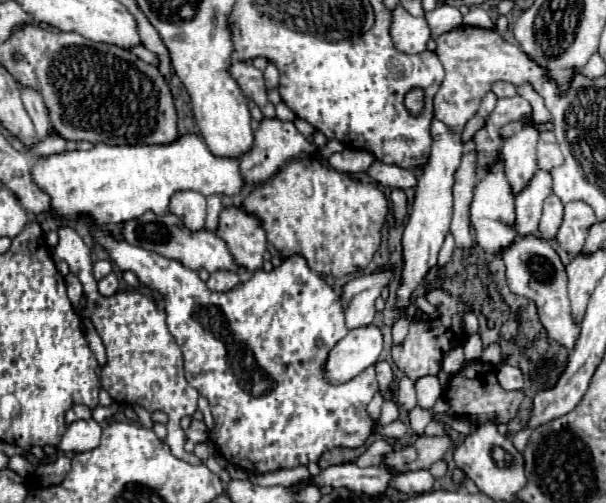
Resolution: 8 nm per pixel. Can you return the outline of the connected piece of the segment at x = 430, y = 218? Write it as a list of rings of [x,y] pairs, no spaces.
[[[434,118],[430,124],[432,134],[432,152],[428,156],[428,162],[418,176],[416,196],[412,204],[412,214],[406,224],[402,244],[404,244],[404,270],[402,270],[402,286],[398,288],[398,304],[406,308],[412,302],[412,290],[424,282],[428,270],[436,264],[438,250],[444,242],[444,236],[450,230],[452,220],[452,186],[454,186],[454,174],[460,166],[462,158],[462,136],[452,132],[450,126],[446,126],[442,120]]]

